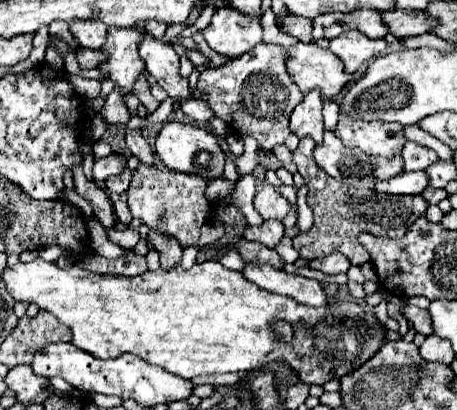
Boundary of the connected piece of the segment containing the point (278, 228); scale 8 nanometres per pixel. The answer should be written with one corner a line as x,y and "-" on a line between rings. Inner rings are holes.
268,219
262,225
248,227
244,231
246,241
258,241
264,243
266,247
276,247
282,237
284,237
284,225
278,219

